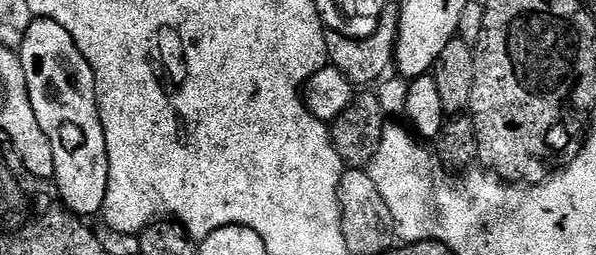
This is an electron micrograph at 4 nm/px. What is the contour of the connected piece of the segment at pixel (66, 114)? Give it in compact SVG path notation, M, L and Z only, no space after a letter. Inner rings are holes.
M35 19L31 22L19 56L35 119L39 119L39 127L43 127L47 139L51 139L51 151L55 154L53 177L61 199L78 217L96 218L107 195L109 160L97 106L95 75L75 39L54 21Z

